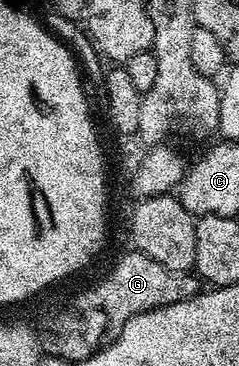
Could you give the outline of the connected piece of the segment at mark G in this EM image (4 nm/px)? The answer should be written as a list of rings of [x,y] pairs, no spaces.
[[[129,251],[110,269],[110,274],[91,288],[91,299],[96,301],[99,307],[110,312],[113,322],[123,325],[128,319],[132,319],[138,313],[149,309],[158,309],[162,305],[180,303],[184,299],[194,297],[200,292],[200,281],[193,272],[177,273],[168,271],[156,259],[137,251]]]

